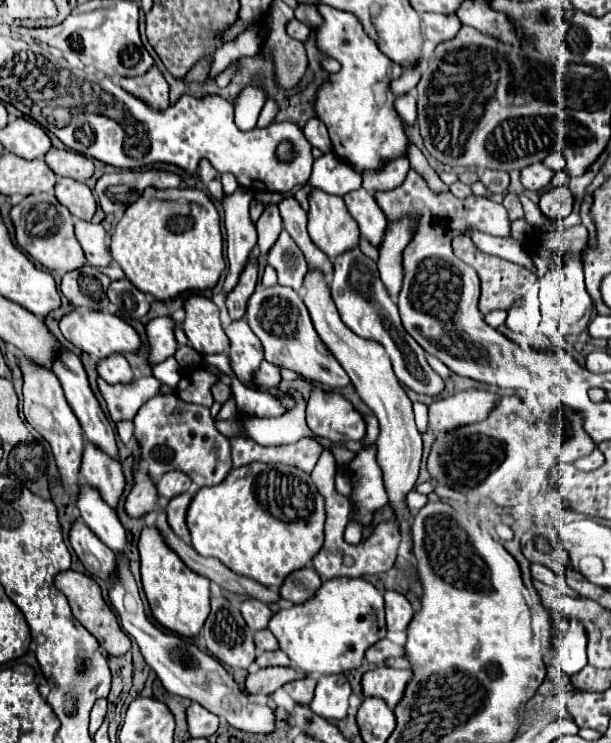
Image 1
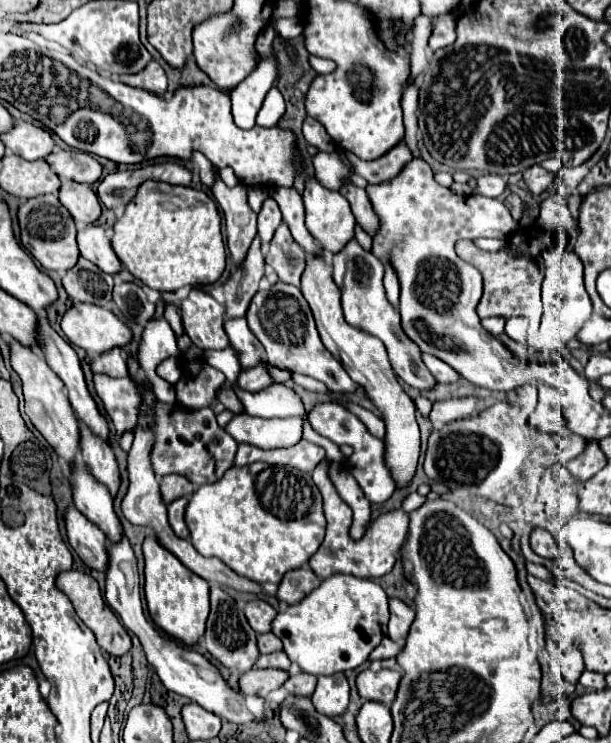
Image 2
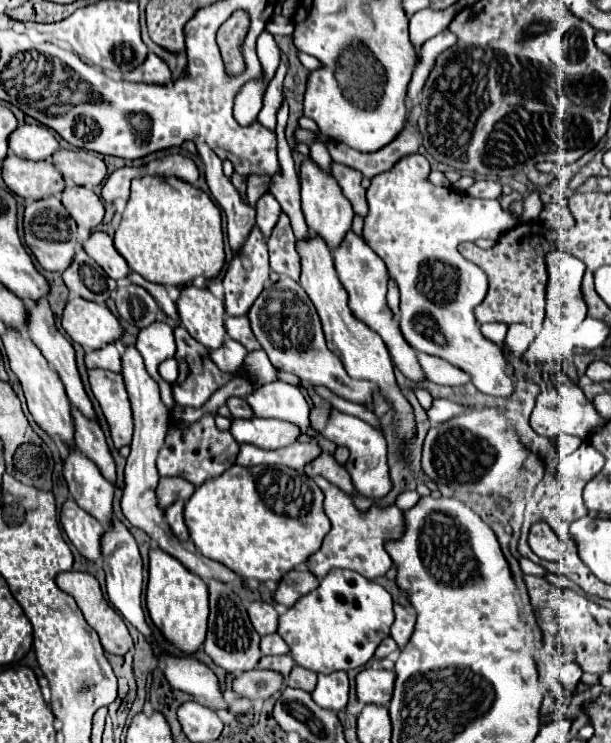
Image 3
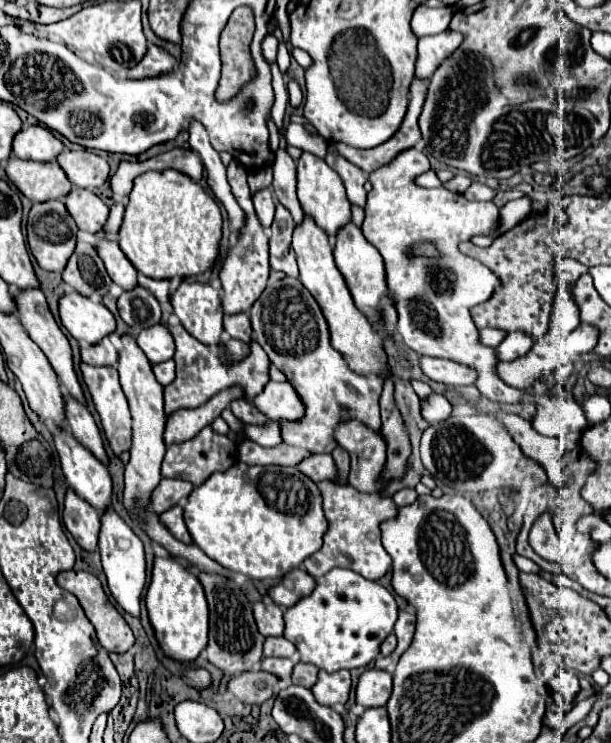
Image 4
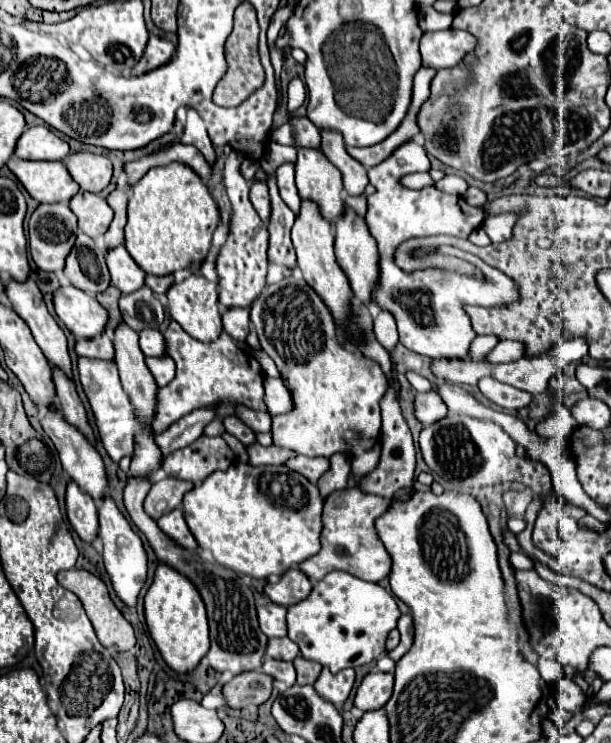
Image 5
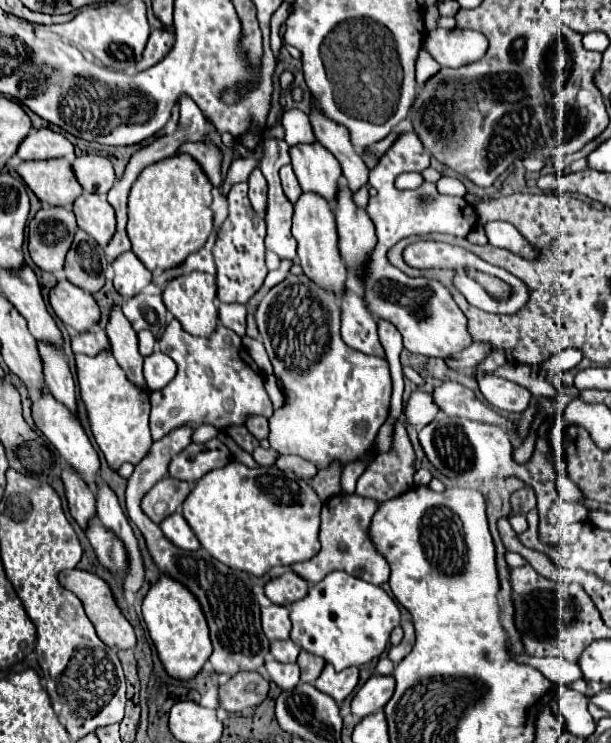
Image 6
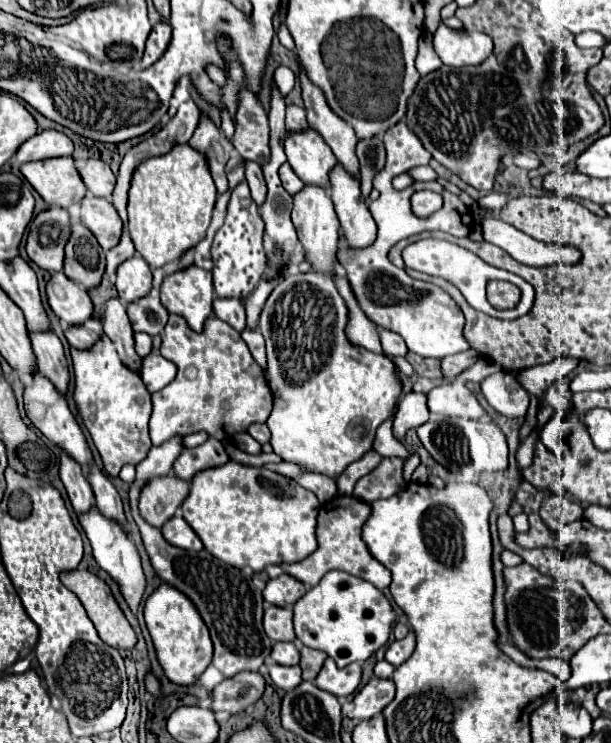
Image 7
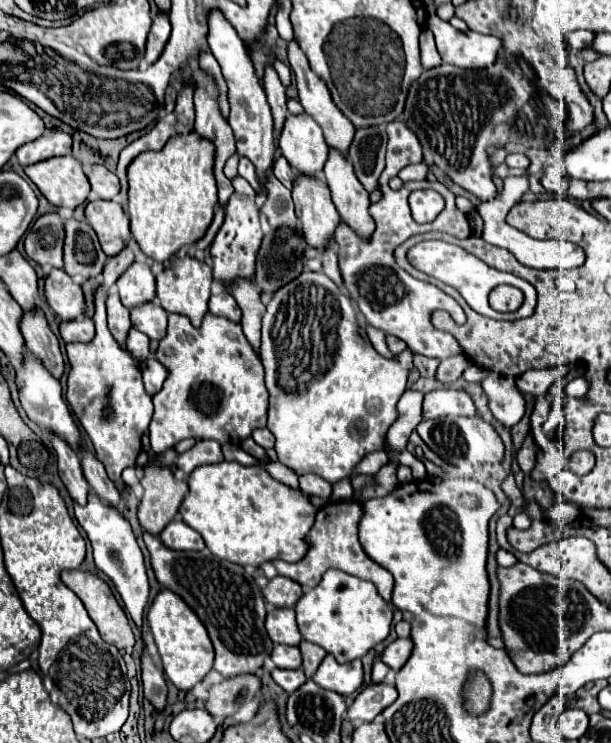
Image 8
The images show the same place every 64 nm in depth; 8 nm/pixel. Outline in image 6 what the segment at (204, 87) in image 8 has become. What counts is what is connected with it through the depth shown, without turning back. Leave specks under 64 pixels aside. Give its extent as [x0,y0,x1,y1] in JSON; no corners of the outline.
[176,142,222,186]

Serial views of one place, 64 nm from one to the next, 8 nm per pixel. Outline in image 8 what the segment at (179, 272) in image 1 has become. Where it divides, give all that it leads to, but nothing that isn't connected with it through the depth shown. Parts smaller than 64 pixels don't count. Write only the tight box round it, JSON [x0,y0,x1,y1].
[128,132,218,262]

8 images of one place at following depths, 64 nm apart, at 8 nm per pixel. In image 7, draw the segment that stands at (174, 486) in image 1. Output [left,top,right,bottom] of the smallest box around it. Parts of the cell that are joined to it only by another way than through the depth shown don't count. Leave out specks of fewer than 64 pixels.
[140,474,188,528]

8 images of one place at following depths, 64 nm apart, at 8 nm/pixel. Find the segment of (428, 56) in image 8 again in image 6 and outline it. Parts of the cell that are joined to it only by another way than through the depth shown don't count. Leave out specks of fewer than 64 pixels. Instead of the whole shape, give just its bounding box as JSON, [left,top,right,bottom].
[416,50,440,92]

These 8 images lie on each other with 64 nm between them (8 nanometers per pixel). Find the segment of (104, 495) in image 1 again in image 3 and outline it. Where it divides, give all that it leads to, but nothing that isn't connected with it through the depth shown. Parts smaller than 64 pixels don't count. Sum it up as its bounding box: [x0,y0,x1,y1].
[72,408,116,484]

